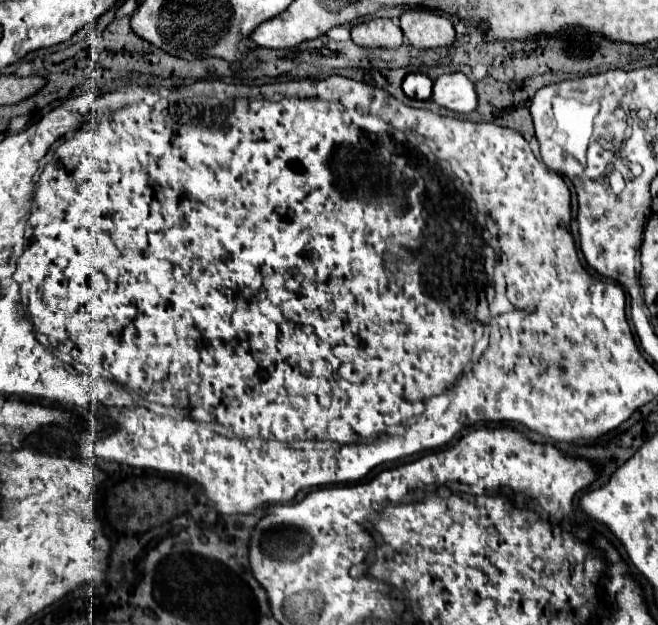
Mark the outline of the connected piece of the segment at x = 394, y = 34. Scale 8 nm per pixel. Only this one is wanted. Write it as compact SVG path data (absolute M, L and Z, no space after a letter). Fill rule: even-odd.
M372 19L352 27L352 41L358 47L388 47L396 49L402 45L402 29L392 19Z

